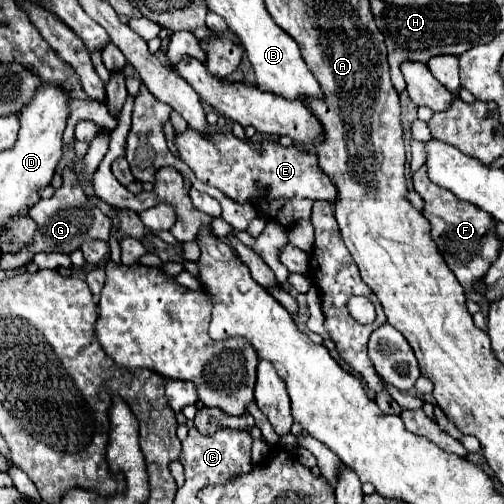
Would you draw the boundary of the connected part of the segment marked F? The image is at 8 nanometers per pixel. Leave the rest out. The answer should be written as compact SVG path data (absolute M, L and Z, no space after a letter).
M422 166L420 170L412 174L412 184L414 184L414 190L424 200L422 214L426 214L426 220L432 224L432 238L436 246L440 248L446 264L450 266L450 270L454 272L454 276L464 288L474 284L488 272L490 264L498 258L498 252L502 246L496 234L494 220L484 210L456 198L450 190L430 182L430 178L426 176L426 166Z

